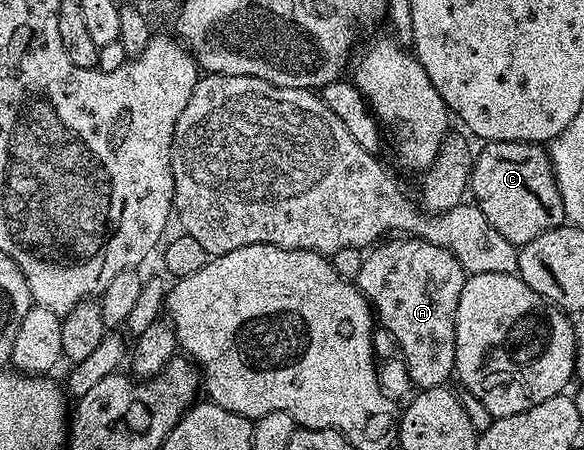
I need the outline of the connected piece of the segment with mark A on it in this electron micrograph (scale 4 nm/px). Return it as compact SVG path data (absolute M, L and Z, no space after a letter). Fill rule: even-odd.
M398 238L387 239L371 247L368 254L363 255L356 283L373 308L381 331L383 328L398 343L402 360L406 363L406 372L415 384L415 389L441 388L447 383L449 376L455 375L456 310L460 306L460 290L464 290L468 273L462 269L460 262L456 262L451 252L444 250L444 246L436 246L417 238L394 239Z

